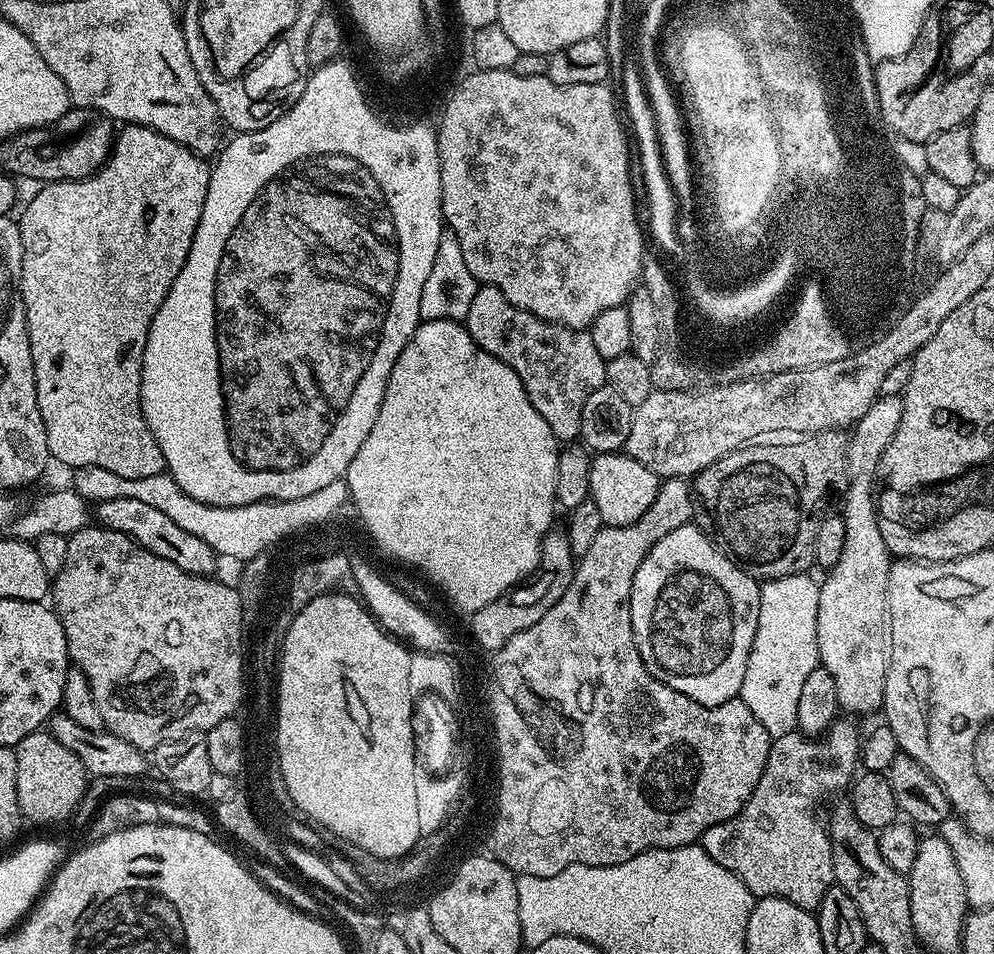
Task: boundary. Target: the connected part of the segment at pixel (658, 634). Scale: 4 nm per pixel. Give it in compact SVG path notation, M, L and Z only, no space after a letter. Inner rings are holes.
M689 522L678 526L678 530L670 530L670 534L666 534L666 538L659 540L650 550L650 554L646 554L646 558L642 558L642 566L638 566L638 574L634 574L632 579L632 597L628 599L627 608L630 610L634 642L638 646L638 654L642 658L646 670L650 670L650 674L654 678L658 678L666 686L686 694L694 702L709 704L712 708L722 702L735 700L739 697L742 678L746 676L746 662L748 661L748 655L752 649L754 634L758 626L760 584L756 576L749 574L735 560L730 559L725 552L720 551L712 543L712 537L707 536L701 528L697 528L695 523Z

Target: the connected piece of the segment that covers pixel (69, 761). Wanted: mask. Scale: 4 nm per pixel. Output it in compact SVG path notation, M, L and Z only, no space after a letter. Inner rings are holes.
M46 730L26 734L14 746L16 753L16 781L18 782L18 806L25 817L36 824L56 824L73 815L82 803L90 777L78 757L58 738Z

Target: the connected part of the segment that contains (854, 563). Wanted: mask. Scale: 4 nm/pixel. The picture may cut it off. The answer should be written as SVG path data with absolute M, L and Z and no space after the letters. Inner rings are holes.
M880 395L851 429L848 436L850 475L848 487L842 493L845 542L836 564L827 569L825 576L828 577L822 580L818 594L820 664L834 680L839 711L856 718L883 709L886 674L892 661L888 572L893 561L882 538L882 530L878 530L874 485L878 480L882 454L894 430L898 430L898 422L902 422L903 405L903 395Z

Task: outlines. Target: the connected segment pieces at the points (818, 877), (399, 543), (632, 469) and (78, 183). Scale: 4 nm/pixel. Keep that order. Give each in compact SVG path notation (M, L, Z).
M837 718L829 725L827 732L819 738L803 735L799 731L791 732L785 736L775 737L770 746L770 754L766 758L766 770L762 770L762 778L758 778L758 786L754 786L754 790L750 794L746 806L742 806L742 810L738 810L738 814L734 814L734 818L726 818L726 822L718 822L714 826L710 826L710 830L706 830L703 836L700 837L698 843L701 848L706 850L706 854L710 854L710 858L714 858L714 862L718 862L718 866L722 866L726 870L733 872L735 876L748 887L753 897L763 898L766 896L773 896L774 898L782 898L783 900L794 902L794 906L798 906L799 908L815 910L819 908L822 898L826 894L826 890L833 887L832 843L828 837L828 829L825 821L822 819L822 816L820 820L819 814L816 813L816 807L818 807L827 796L832 796L835 792L842 791L843 788L845 791L845 789L849 787L850 777L857 771L858 761L860 759L862 732L856 729L855 723L857 724L857 721L852 718Z
M426 320L417 326L402 354L398 354L394 370L390 370L390 378L386 382L386 394L382 398L374 430L366 434L366 442L362 442L362 450L354 454L354 462L350 462L346 474L358 501L358 511L364 511L366 526L372 528L372 533L380 536L380 541L388 544L389 550L396 552L396 556L404 556L404 566L409 569L421 568L444 591L445 597L460 600L464 611L471 614L482 610L482 606L490 606L490 602L499 596L507 596L516 585L523 584L535 572L544 536L553 527L552 515L558 512L556 483L561 447L561 441L554 438L554 430L550 430L542 414L534 410L518 374L514 374L506 361L477 348L461 321Z
M605 452L592 461L590 499L601 525L613 528L638 522L654 502L661 481L642 462L620 452Z
M128 124L121 128L124 129L121 132L119 129L108 159L97 172L91 176L85 176L82 180L58 180L45 183L41 187L44 189L33 194L32 201L24 208L24 213L18 216L24 247L20 293L24 299L26 326L34 362L38 410L46 426L49 457L55 463L57 460L60 464L69 464L69 469L72 470L101 468L110 470L110 474L119 474L122 478L137 480L158 476L165 471L162 450L158 450L158 442L154 442L154 434L150 434L150 426L146 426L146 418L142 414L140 405L142 358L146 350L146 338L150 334L154 314L158 314L166 294L170 294L170 286L174 286L174 278L178 278L190 254L190 246L194 242L198 218L202 218L202 206L206 202L212 174L209 161L205 157L196 155L186 146L166 138L162 133L146 128L142 124Z

